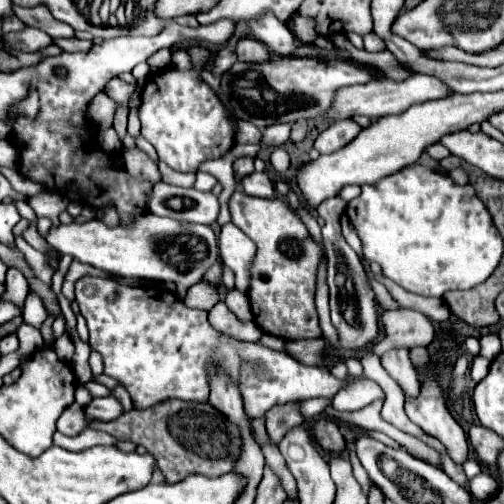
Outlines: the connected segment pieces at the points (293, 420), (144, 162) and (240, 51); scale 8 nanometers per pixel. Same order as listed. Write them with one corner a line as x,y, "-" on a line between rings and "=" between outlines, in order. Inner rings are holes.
282,404
282,406
272,406
266,412
266,432
272,442
280,442
286,430
290,430
296,424
302,424
304,418
298,414
296,404
=
140,148
124,150
122,156
124,156
124,166
126,166
126,170
128,170
130,174
138,176
138,172
142,172
142,176
144,176
146,180
150,180
152,184
156,184
156,182
162,180
160,172
158,172
158,166
156,166
=
240,38
236,44
236,54
240,62
268,62
270,52
254,38

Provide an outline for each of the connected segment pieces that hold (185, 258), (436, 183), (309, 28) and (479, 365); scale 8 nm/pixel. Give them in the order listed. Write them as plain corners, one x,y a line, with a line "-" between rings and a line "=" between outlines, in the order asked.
142,214
130,224
120,222
114,228
106,226
98,218
84,224
58,224
48,230
44,240
60,254
70,254
104,272
156,282
174,282
180,298
184,298
186,290
200,282
206,270
218,262
218,238
210,226
178,222
156,214
=
420,164
406,166
396,174
382,178
378,184
364,184
362,194
350,200
346,216
362,240
366,260
378,262
386,278
414,294
440,298
448,290
472,288
484,282
502,258
502,238
494,230
492,218
474,188
470,184
456,186
448,174
=
292,14
290,18
290,28
294,28
294,34
302,40
302,42
314,42
318,38
318,34
314,32
314,20
300,16
300,14
=
476,356
472,360
472,366
470,366
470,378
478,384
488,374
488,366
490,366
490,360
486,360
482,356

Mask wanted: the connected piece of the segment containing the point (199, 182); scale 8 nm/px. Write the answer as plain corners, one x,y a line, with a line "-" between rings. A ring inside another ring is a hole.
198,172
198,174
196,174
196,184
194,184
196,190
200,190
200,192
210,192
216,184
218,184
218,180
216,180
212,174
206,174
206,172

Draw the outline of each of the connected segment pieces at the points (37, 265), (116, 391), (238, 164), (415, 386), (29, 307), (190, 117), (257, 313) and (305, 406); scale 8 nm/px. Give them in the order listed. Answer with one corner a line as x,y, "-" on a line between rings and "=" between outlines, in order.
18,236
18,238
16,238
16,246
22,250
22,254
26,254
26,260
30,262
30,266
34,266
34,272
36,272
36,274
46,282
46,284
50,284
51,286
54,270
52,270
52,266
50,266
50,262
48,262
48,258
46,258
42,252
34,250
28,242
24,242
24,238
22,238
22,236
=
118,382
112,390
110,390
110,394
122,404
122,408
124,408
124,412
126,410
130,410
132,408
132,400
130,400
130,394
128,394
128,390
126,390
126,386
122,384
122,382
=
242,156
242,158
236,158
234,160
234,174
236,174
236,180
238,178
244,178
246,174
254,172
254,156
=
390,350
390,352
382,354
382,366
398,382
398,386
402,388
406,398
420,396
420,376
412,368
408,350
=
28,292
24,308
22,308
22,318
24,318
24,322
28,322
36,328
42,326
42,322
46,320
46,308
42,306
42,300
38,298
38,294
=
166,68
158,74
148,74
146,86
142,90
142,100
138,108
138,118
142,122
142,136
156,148
158,158
178,172
196,172
198,164
204,160
220,158
234,146
234,128
224,114
224,106
212,92
212,88
200,78
196,70
=
234,190
234,194
228,200
228,208
232,214
232,222
256,244
256,256
250,266
250,288
248,288
248,300
252,304
254,322
260,326
262,332
278,336
278,338
318,338
322,336
322,330
318,326
318,314
314,306
314,282
316,282
316,266
320,262
322,248
310,238
308,228
300,220
296,212
286,204
284,198
250,198
248,194
242,194
242,190
=
310,398
310,400
302,400
302,406
300,406
300,414
306,418
306,420
312,420
314,416
322,414
324,408
328,404
328,398

